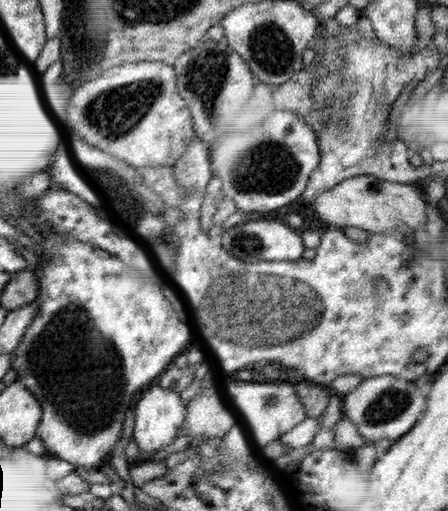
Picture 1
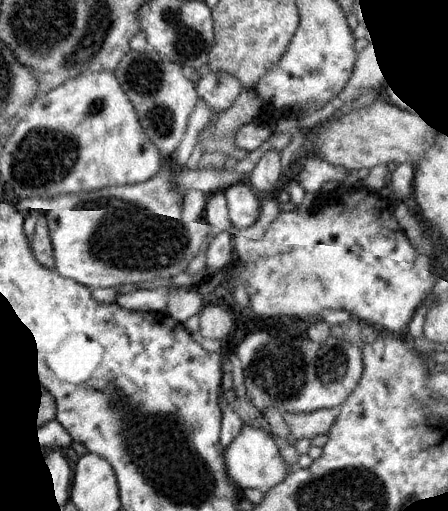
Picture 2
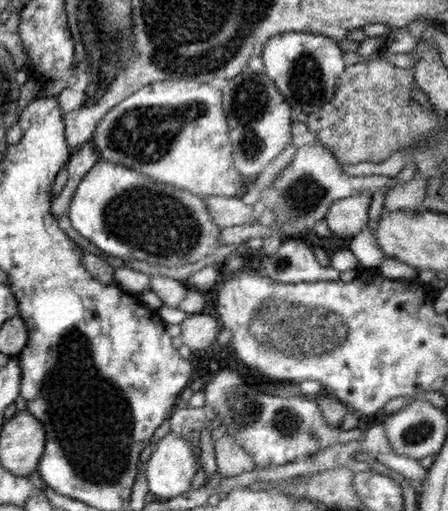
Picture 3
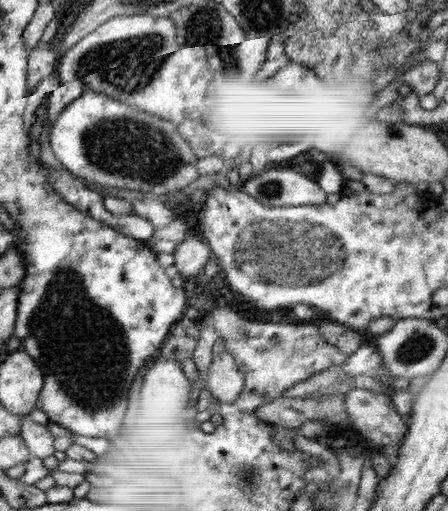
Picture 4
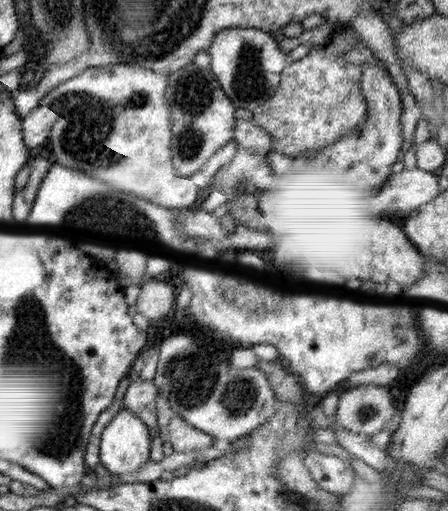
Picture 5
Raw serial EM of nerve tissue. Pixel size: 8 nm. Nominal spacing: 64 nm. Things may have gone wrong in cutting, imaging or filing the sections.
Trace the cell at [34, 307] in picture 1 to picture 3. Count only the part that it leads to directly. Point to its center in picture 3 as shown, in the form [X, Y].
[3, 387]

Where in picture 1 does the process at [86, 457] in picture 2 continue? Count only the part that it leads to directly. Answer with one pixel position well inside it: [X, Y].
[16, 415]

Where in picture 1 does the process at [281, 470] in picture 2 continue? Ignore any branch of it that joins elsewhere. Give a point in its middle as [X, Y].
[160, 415]

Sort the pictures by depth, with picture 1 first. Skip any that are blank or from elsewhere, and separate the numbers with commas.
1, 4, 3, 5, 2

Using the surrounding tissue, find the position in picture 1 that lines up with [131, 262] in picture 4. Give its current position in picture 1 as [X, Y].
[137, 291]

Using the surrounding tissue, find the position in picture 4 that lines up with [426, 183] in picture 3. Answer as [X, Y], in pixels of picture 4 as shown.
[410, 100]

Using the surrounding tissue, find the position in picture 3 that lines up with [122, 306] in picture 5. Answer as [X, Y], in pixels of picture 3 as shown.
[165, 338]

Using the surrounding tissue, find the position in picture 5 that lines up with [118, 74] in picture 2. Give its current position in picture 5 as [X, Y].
[175, 80]

